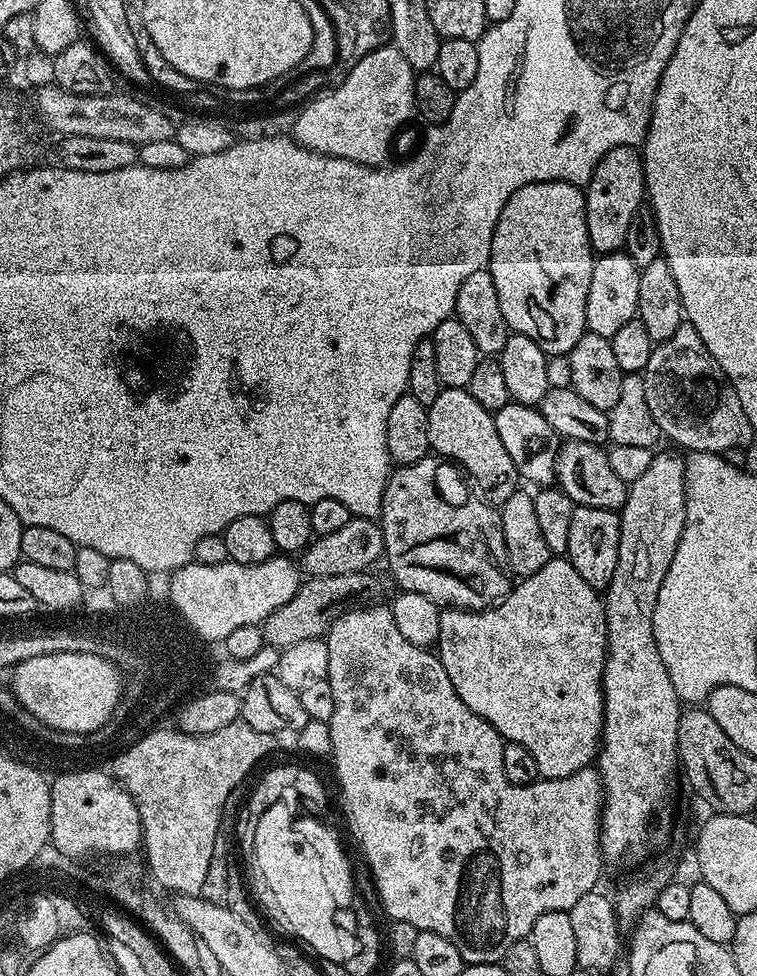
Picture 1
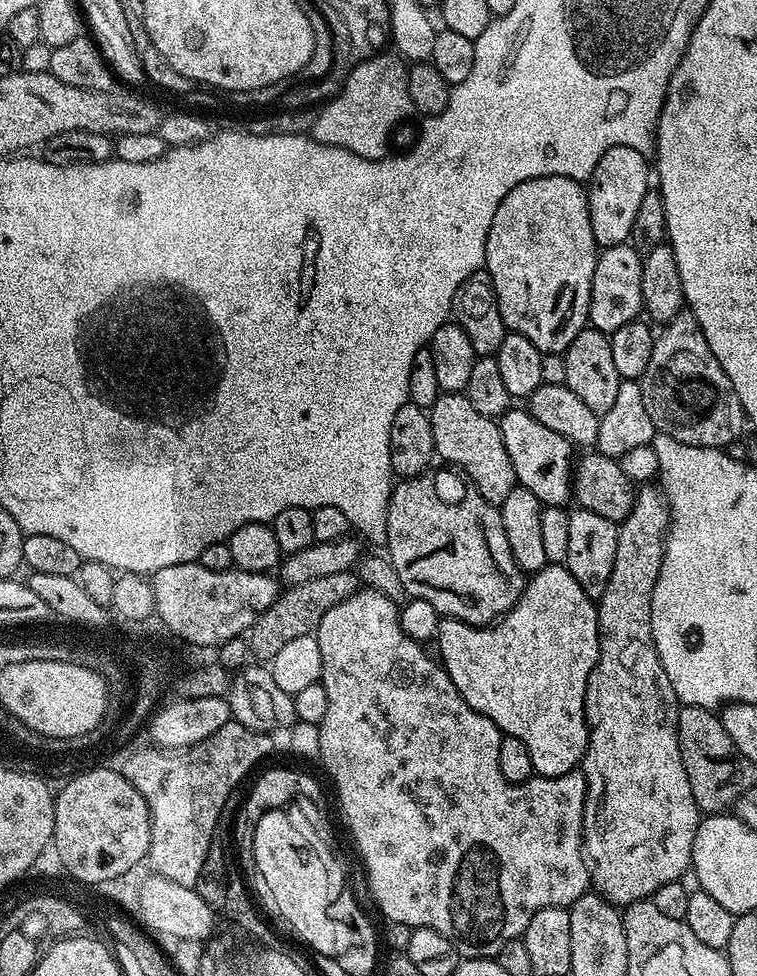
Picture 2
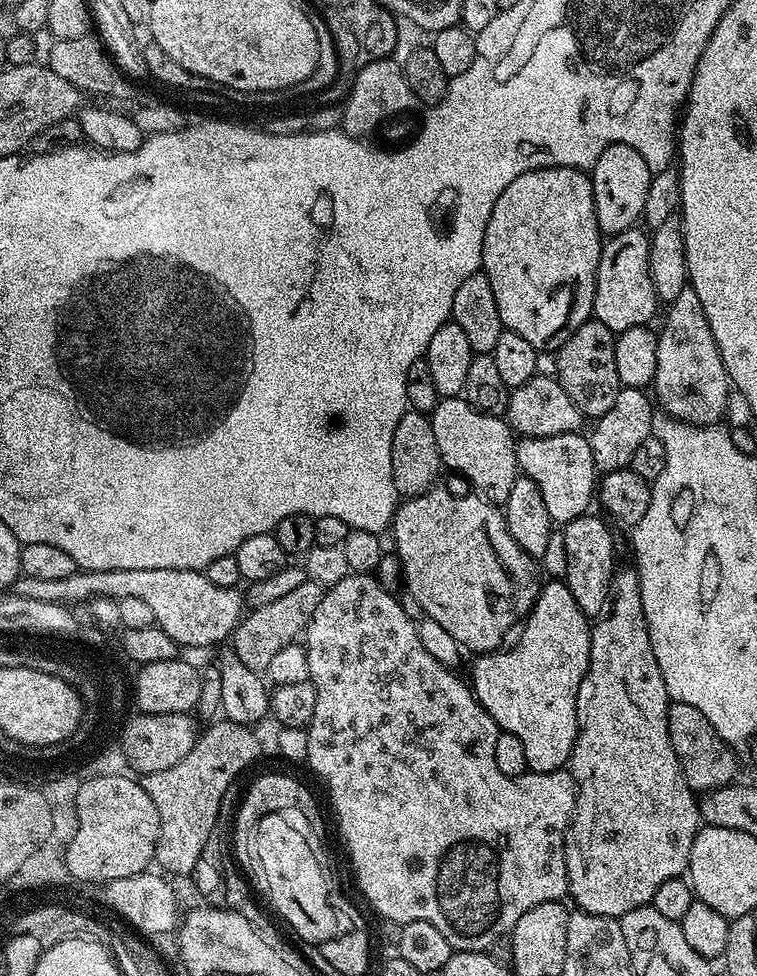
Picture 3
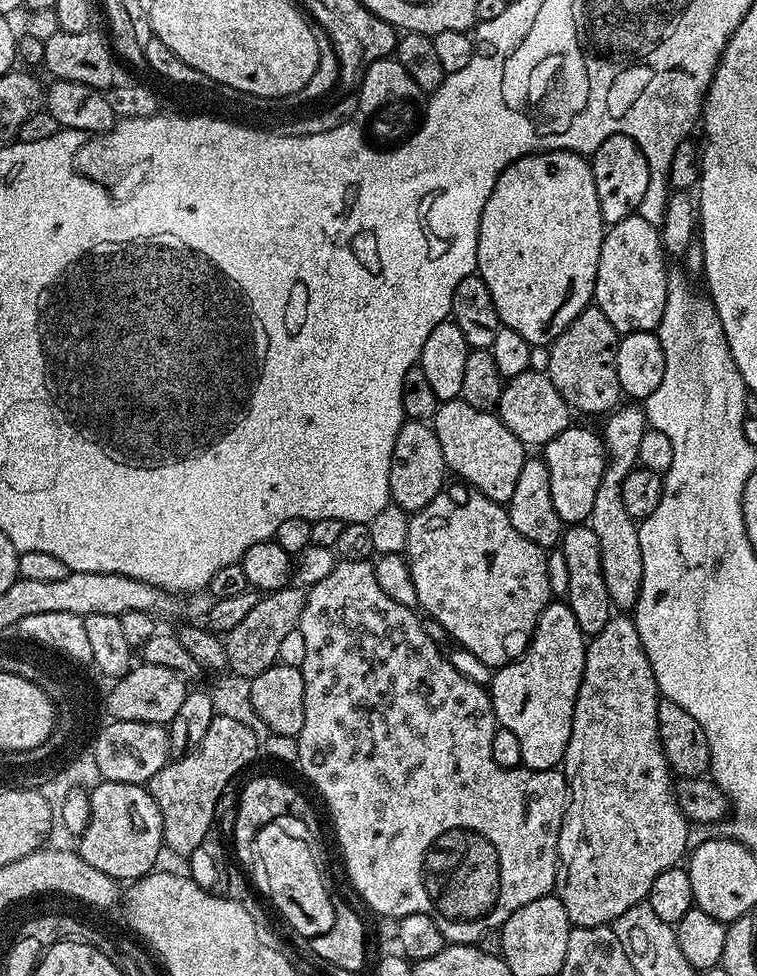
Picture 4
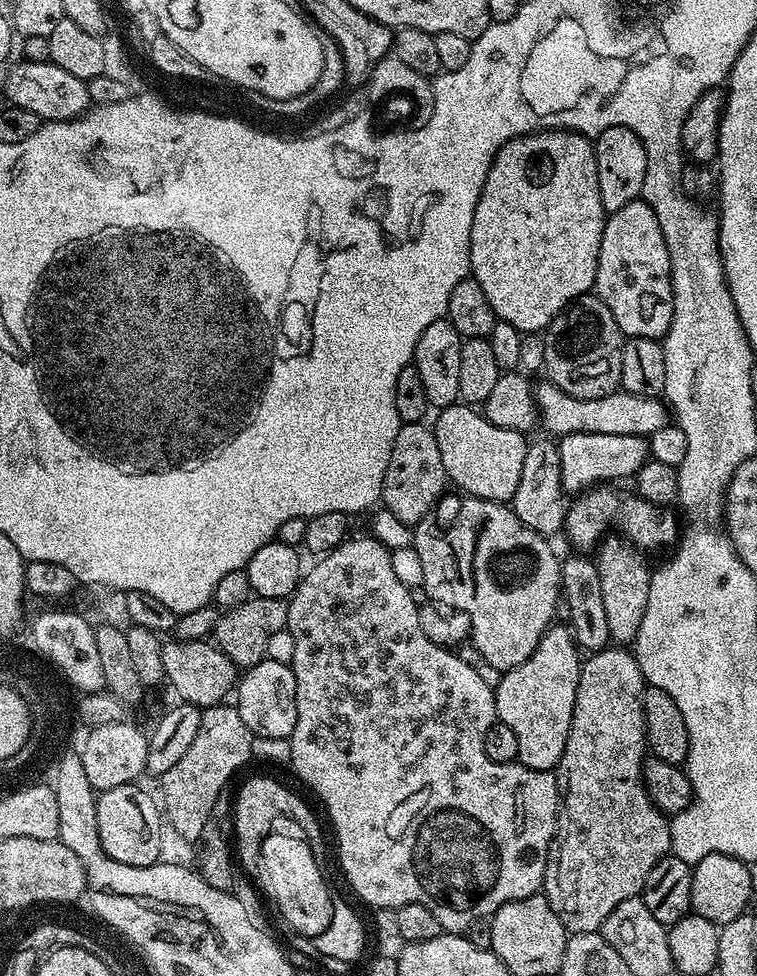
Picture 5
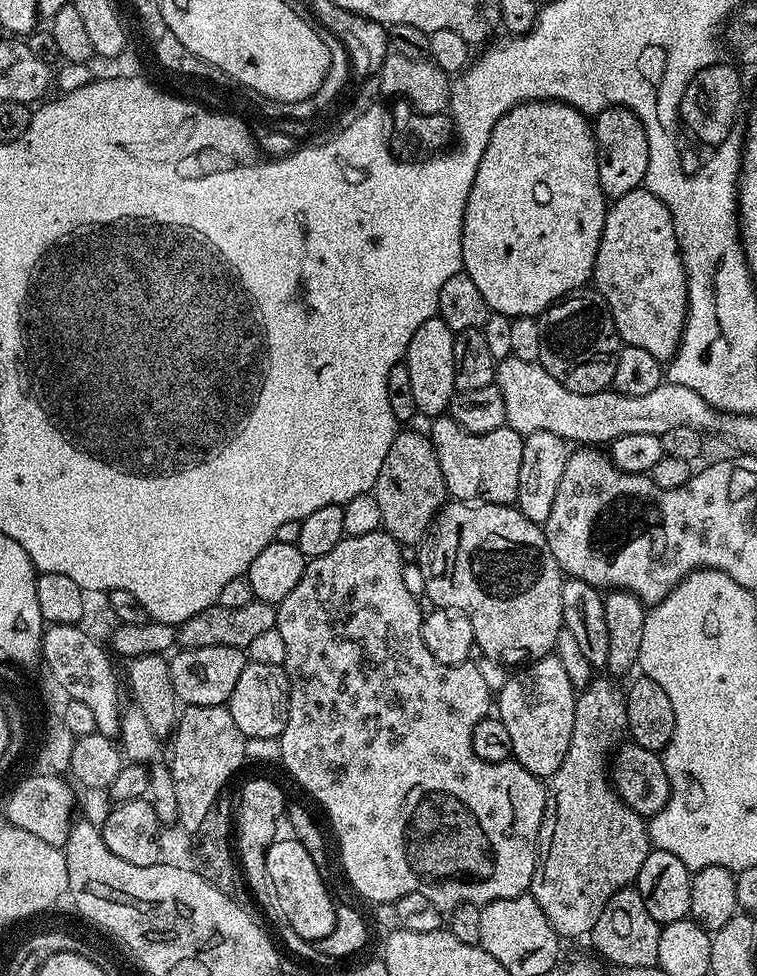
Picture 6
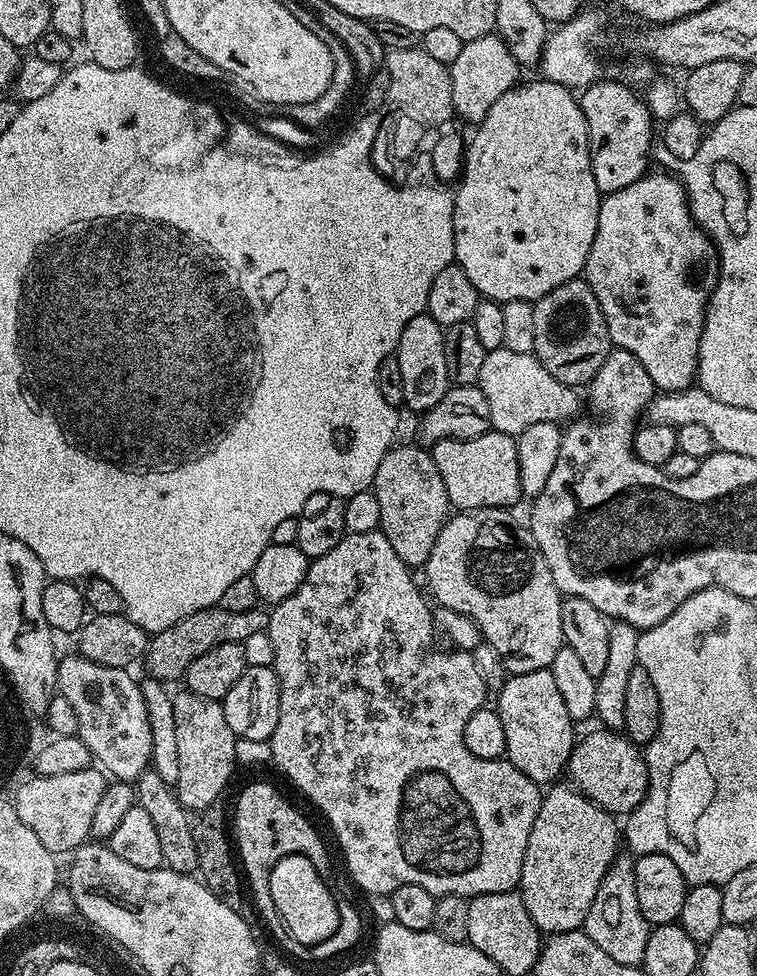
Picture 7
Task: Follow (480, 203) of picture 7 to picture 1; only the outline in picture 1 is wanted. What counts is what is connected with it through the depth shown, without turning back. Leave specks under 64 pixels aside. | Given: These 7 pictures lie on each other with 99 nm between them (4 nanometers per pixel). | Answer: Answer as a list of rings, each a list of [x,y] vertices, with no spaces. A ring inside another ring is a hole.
[[[547,180],[514,190],[506,206],[502,206],[502,214],[498,214],[487,266],[494,278],[494,290],[498,290],[502,318],[506,318],[509,329],[515,335],[538,342],[538,346],[549,356],[563,356],[571,352],[588,326],[586,298],[590,290],[593,259],[592,243],[586,226],[584,192],[577,185],[564,180]]]

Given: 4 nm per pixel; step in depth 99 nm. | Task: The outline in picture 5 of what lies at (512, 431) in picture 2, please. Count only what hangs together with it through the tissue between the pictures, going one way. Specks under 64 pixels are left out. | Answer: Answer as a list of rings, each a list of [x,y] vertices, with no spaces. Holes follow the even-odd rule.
[[[570,434],[561,436],[558,440],[560,449],[560,469],[562,470],[562,486],[565,493],[579,494],[593,486],[603,485],[605,482],[616,482],[612,480],[624,480],[635,477],[636,471],[650,459],[648,441],[645,437],[634,434]]]

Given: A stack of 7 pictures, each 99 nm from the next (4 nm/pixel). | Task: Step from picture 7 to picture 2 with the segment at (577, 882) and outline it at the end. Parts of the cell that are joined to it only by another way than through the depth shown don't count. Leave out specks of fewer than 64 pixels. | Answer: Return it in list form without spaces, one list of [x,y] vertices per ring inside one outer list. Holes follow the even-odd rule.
[[[644,486],[637,491],[636,501],[630,510],[630,514],[624,520],[619,521],[618,527],[618,554],[614,558],[614,570],[610,570],[610,582],[598,601],[596,617],[600,619],[600,653],[598,662],[592,673],[588,675],[588,685],[584,695],[584,718],[588,721],[590,729],[588,734],[588,748],[584,751],[582,771],[586,782],[586,798],[584,799],[584,859],[590,865],[590,880],[595,891],[605,900],[617,906],[627,906],[647,900],[654,895],[659,888],[670,882],[680,880],[683,872],[689,871],[692,862],[692,847],[694,846],[694,834],[698,830],[702,819],[700,808],[694,802],[694,794],[690,790],[690,778],[686,778],[686,766],[682,766],[682,754],[678,746],[678,714],[681,703],[674,694],[674,686],[670,678],[666,678],[666,670],[662,670],[662,662],[658,658],[656,643],[652,637],[652,591],[654,582],[658,580],[662,558],[664,557],[664,538],[668,527],[668,504],[664,499],[663,491],[656,486]]]

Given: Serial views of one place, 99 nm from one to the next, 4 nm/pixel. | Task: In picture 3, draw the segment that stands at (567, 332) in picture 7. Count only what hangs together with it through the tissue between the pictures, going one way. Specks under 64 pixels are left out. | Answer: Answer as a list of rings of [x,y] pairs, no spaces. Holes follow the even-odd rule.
[[[594,318],[585,320],[574,334],[556,352],[558,370],[556,379],[562,390],[570,394],[570,402],[578,406],[578,410],[585,418],[595,418],[606,414],[610,406],[614,406],[614,398],[618,398],[621,382],[618,378],[618,366],[614,366],[614,346],[617,333],[611,332],[602,322]]]

